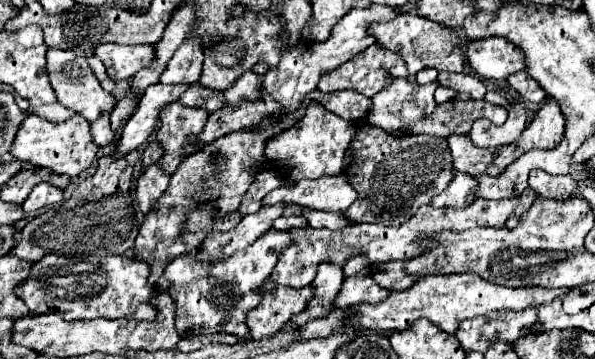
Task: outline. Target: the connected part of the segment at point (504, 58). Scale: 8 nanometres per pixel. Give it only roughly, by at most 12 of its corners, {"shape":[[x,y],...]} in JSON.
{"shape":[[505,38],[469,42],[479,76],[503,80],[525,68],[523,52]]}

